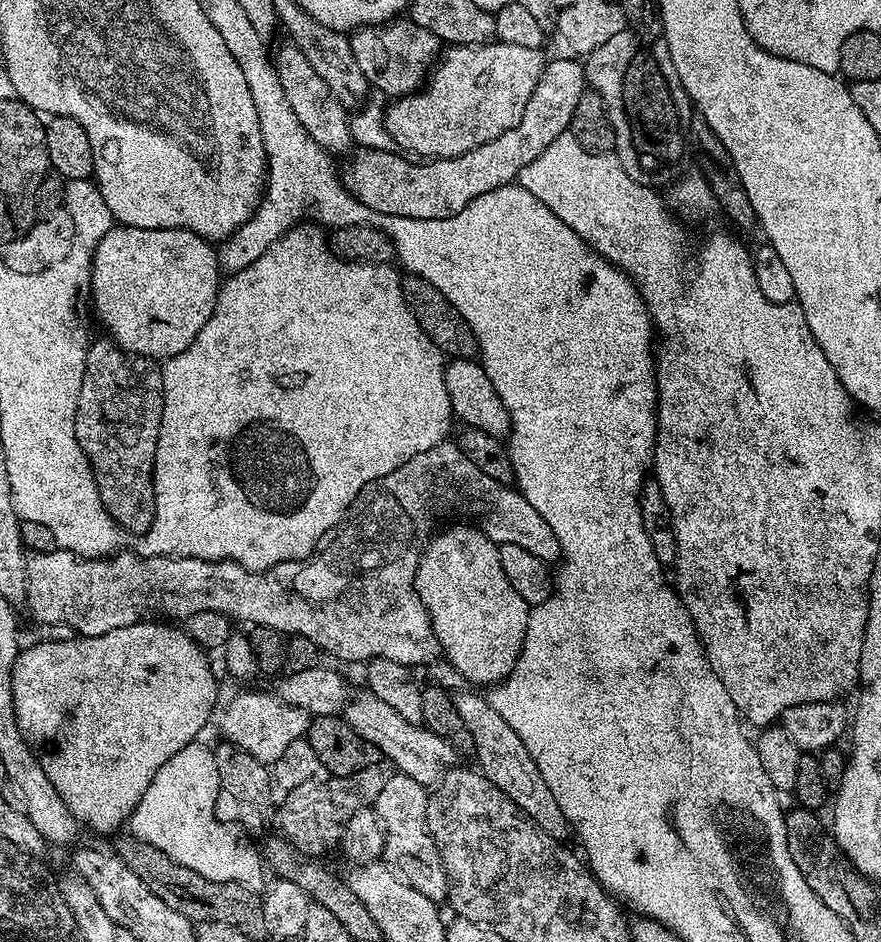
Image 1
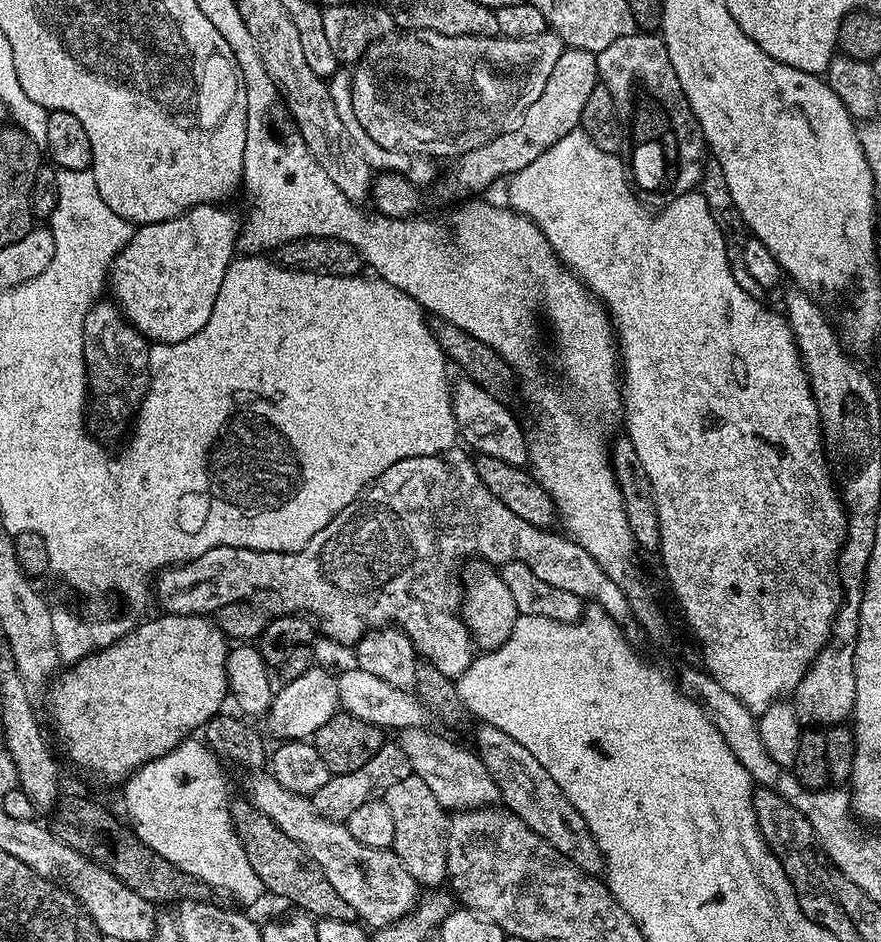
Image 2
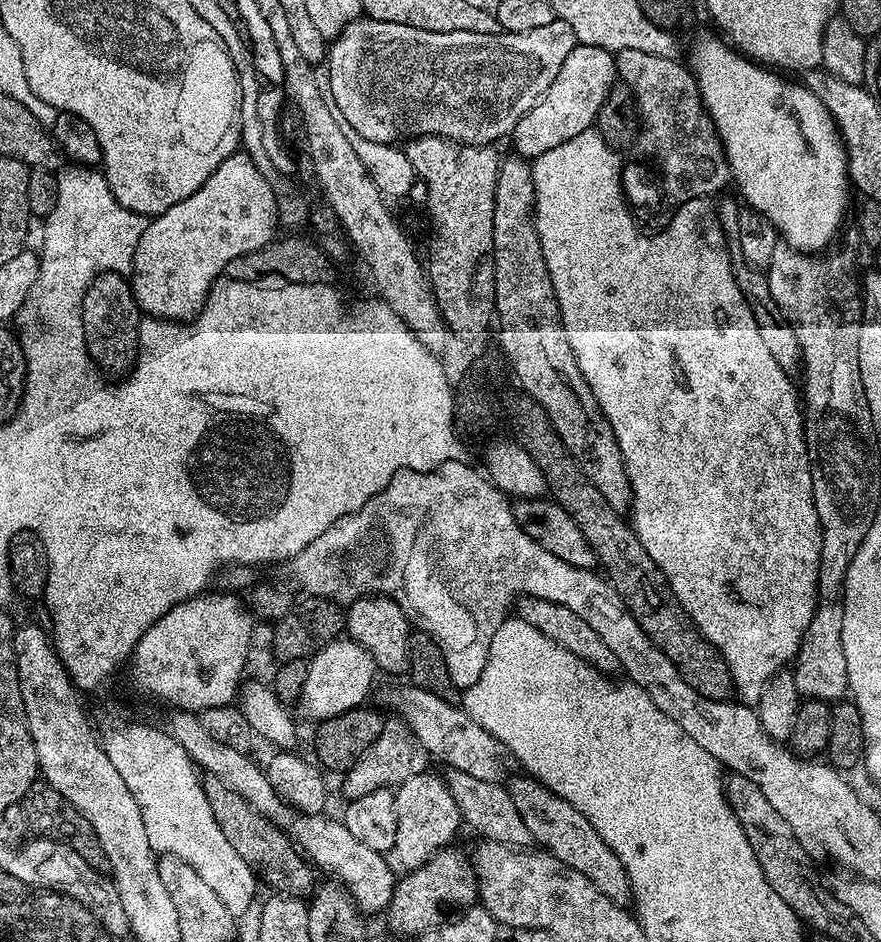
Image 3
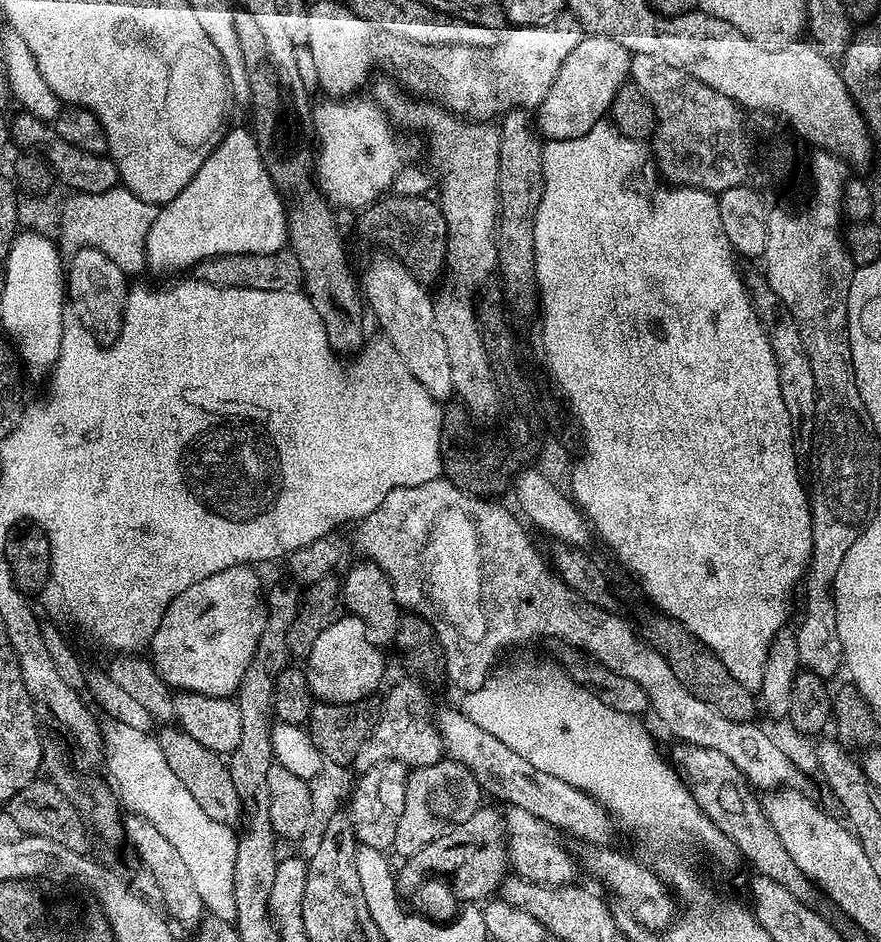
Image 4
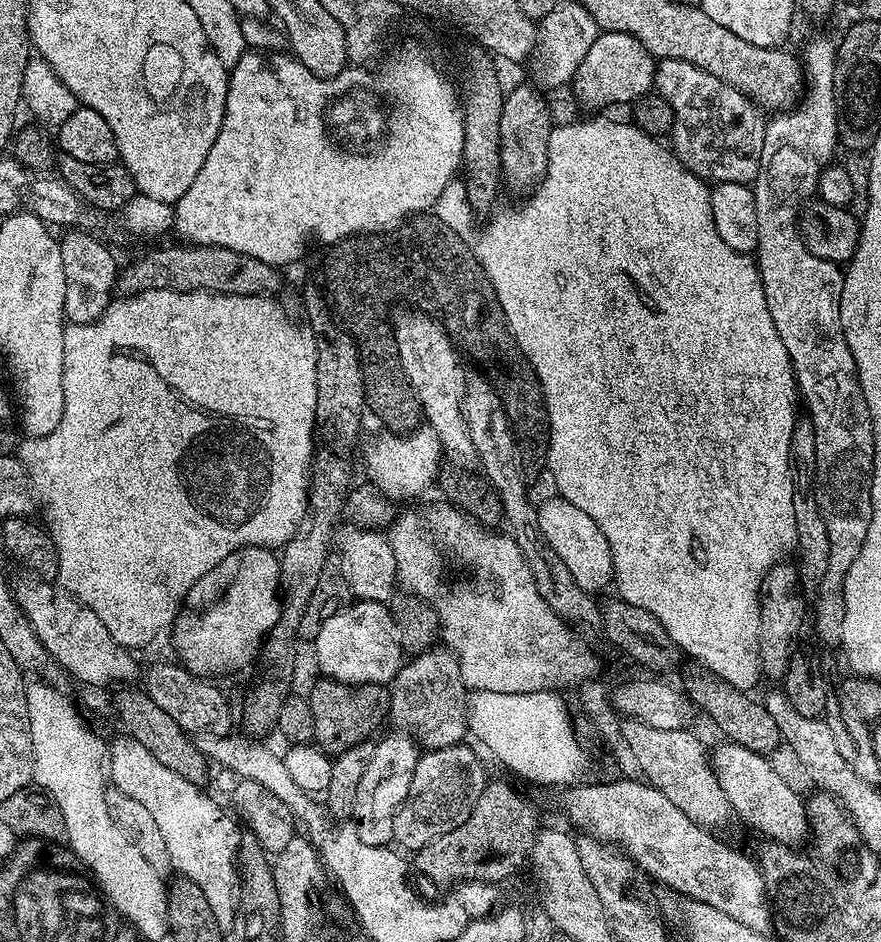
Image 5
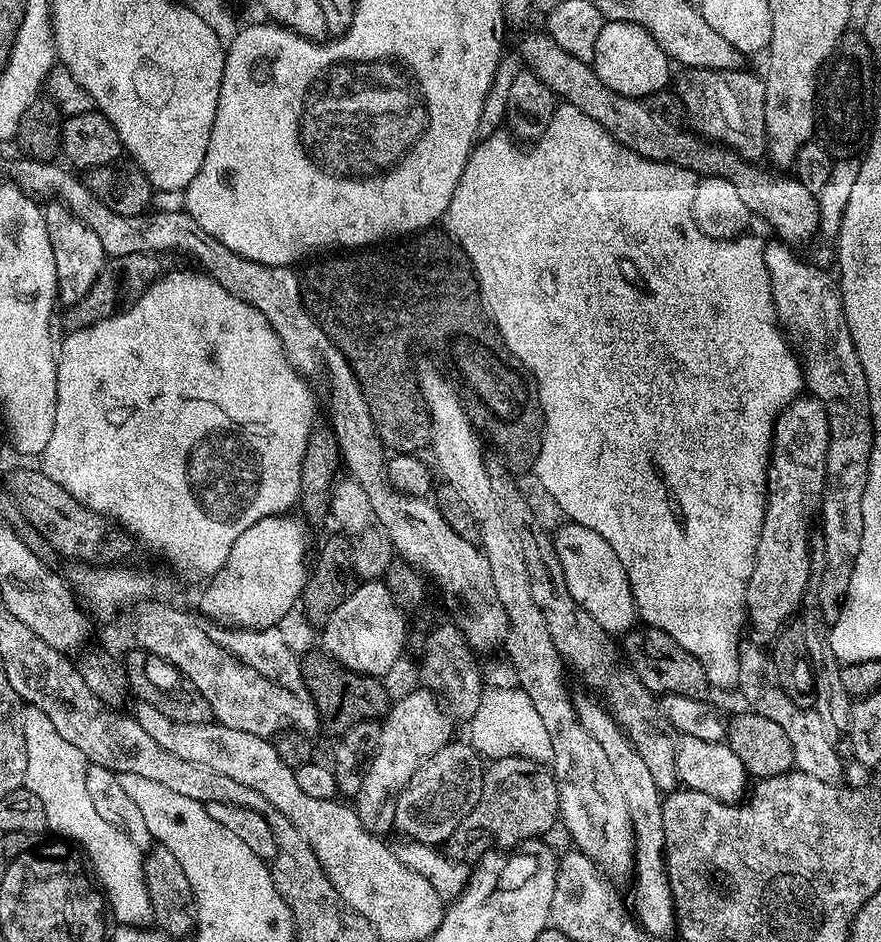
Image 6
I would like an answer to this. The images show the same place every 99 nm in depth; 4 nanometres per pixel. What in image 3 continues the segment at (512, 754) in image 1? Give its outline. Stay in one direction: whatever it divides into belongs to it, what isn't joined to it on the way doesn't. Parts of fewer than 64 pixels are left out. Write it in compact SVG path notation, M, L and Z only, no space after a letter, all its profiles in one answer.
M527 774L519 775L513 775L506 787L514 806L518 806L518 814L522 814L522 822L526 822L526 830L530 830L533 841L541 849L566 862L566 866L578 870L578 874L586 874L586 878L590 878L590 882L594 882L594 886L598 886L598 890L602 890L606 898L610 898L615 904L627 905L632 900L632 883L626 874L626 866L618 862L618 854L614 854L614 850L610 850L610 846L602 842L598 830L594 830L594 826L590 826L587 818L574 810L570 802L555 796L539 780Z

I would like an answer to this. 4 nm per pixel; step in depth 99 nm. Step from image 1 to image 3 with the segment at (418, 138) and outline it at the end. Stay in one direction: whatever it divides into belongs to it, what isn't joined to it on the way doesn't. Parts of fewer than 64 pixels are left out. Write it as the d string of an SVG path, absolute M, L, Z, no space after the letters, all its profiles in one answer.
M357 18L351 24L340 29L340 35L331 41L326 57L326 69L328 68L328 84L326 80L326 92L334 105L341 121L357 137L370 138L372 143L382 143L399 135L412 134L438 134L443 140L452 140L454 143L464 145L495 145L495 140L511 137L512 132L518 126L518 122L540 99L550 90L550 82L558 75L562 62L570 55L570 50L576 48L578 41L574 30L566 26L566 22L555 20L550 26L541 26L539 30L526 30L525 32L499 31L494 34L478 34L466 30L454 30L453 32L431 32L430 30L418 30L414 26L406 26L398 22L382 22L381 20L369 20Z

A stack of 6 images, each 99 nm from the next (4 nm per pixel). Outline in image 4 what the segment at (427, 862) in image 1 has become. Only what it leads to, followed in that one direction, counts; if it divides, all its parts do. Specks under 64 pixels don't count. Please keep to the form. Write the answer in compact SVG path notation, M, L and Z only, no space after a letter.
M440 759L432 766L422 766L413 768L409 771L408 781L406 782L406 806L402 806L402 818L398 818L398 834L394 834L395 851L401 852L401 857L407 858L414 855L422 846L434 842L434 838L445 831L449 826L470 818L482 806L482 793L474 774L462 766L462 762Z

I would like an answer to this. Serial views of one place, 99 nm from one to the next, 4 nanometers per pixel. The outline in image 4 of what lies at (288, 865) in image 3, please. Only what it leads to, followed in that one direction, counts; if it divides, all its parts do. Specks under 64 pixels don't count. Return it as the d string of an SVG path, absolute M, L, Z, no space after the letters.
M164 726L158 732L158 739L162 748L162 756L166 762L170 762L170 770L174 770L178 782L190 790L194 802L202 806L205 814L210 814L214 822L222 822L229 826L236 826L241 823L242 809L240 799L234 790L234 782L230 778L230 770L227 763L222 759L221 753L214 750L206 750L202 742L190 738L179 726Z

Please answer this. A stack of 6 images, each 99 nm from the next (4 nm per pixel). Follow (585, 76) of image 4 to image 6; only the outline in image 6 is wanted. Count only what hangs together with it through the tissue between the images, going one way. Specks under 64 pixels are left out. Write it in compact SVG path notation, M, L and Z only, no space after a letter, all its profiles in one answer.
M621 20L605 22L598 34L598 42L594 42L594 58L590 63L605 86L623 96L643 98L669 87L668 56L662 46L654 42L652 35L637 24Z

